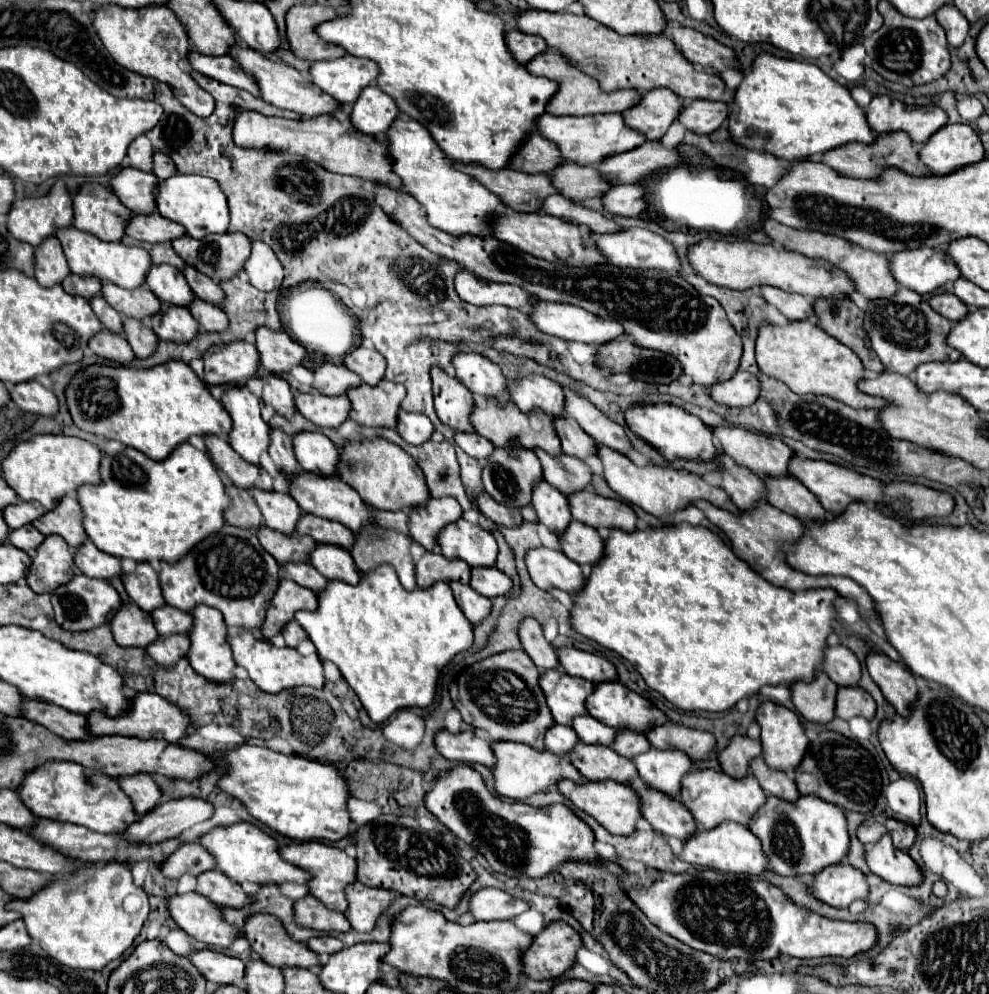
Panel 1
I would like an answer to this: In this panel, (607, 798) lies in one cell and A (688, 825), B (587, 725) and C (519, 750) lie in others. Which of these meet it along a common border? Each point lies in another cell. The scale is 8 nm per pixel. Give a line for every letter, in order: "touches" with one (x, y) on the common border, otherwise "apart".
A: touches (638, 794)
B: apart
C: touches (570, 780)

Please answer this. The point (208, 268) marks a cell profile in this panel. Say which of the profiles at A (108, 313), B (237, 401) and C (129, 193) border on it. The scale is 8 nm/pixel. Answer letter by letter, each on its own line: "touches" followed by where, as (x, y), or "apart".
A: apart
B: apart
C: apart

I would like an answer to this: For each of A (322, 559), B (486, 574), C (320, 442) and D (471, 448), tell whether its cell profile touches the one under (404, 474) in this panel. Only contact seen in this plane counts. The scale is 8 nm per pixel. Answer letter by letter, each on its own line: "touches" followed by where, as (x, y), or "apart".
A: apart
B: apart
C: touches (337, 462)
D: apart

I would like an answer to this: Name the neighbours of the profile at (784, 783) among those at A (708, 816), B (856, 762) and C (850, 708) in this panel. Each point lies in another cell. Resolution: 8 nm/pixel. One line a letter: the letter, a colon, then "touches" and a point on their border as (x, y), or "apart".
A: touches (759, 783)
B: touches (796, 784)
C: apart

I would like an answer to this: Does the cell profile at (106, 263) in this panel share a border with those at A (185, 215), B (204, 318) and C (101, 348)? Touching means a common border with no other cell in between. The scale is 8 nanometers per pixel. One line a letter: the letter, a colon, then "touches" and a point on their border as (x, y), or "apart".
A: apart
B: apart
C: apart

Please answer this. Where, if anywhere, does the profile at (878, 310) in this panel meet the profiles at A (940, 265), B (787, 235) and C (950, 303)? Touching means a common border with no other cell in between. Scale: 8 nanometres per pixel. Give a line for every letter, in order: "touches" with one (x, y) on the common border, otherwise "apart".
A: touches (912, 289)
B: touches (883, 297)
C: touches (939, 313)

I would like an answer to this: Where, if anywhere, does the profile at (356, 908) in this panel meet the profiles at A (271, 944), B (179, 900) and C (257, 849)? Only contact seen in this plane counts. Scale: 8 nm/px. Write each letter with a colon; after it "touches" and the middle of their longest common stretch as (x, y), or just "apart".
A: apart
B: apart
C: apart

